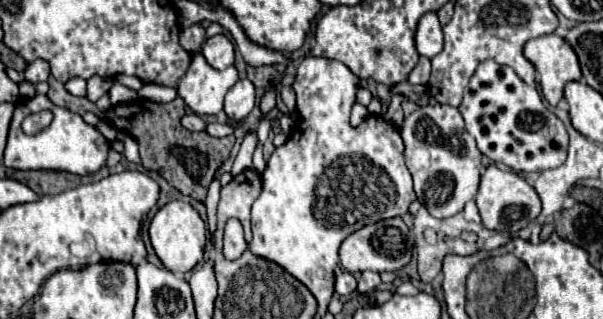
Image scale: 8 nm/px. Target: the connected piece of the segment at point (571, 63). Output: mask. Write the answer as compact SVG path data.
M551 33L531 39L525 43L523 55L537 69L541 91L551 105L561 101L565 83L581 79L577 55L563 37Z

